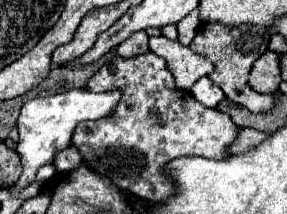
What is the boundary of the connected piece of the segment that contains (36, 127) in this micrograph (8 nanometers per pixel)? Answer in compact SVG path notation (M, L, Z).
M72 88L64 94L54 94L54 96L44 96L44 98L34 98L30 102L26 102L22 106L22 112L18 116L18 134L20 140L16 144L16 150L22 158L22 176L18 180L20 186L28 186L34 182L36 172L40 166L44 164L52 164L54 154L58 150L64 150L70 146L70 138L72 132L76 128L78 122L84 120L98 120L108 116L110 108L118 104L118 92L110 90L110 92L102 92L102 94L94 94L88 92L84 88Z

